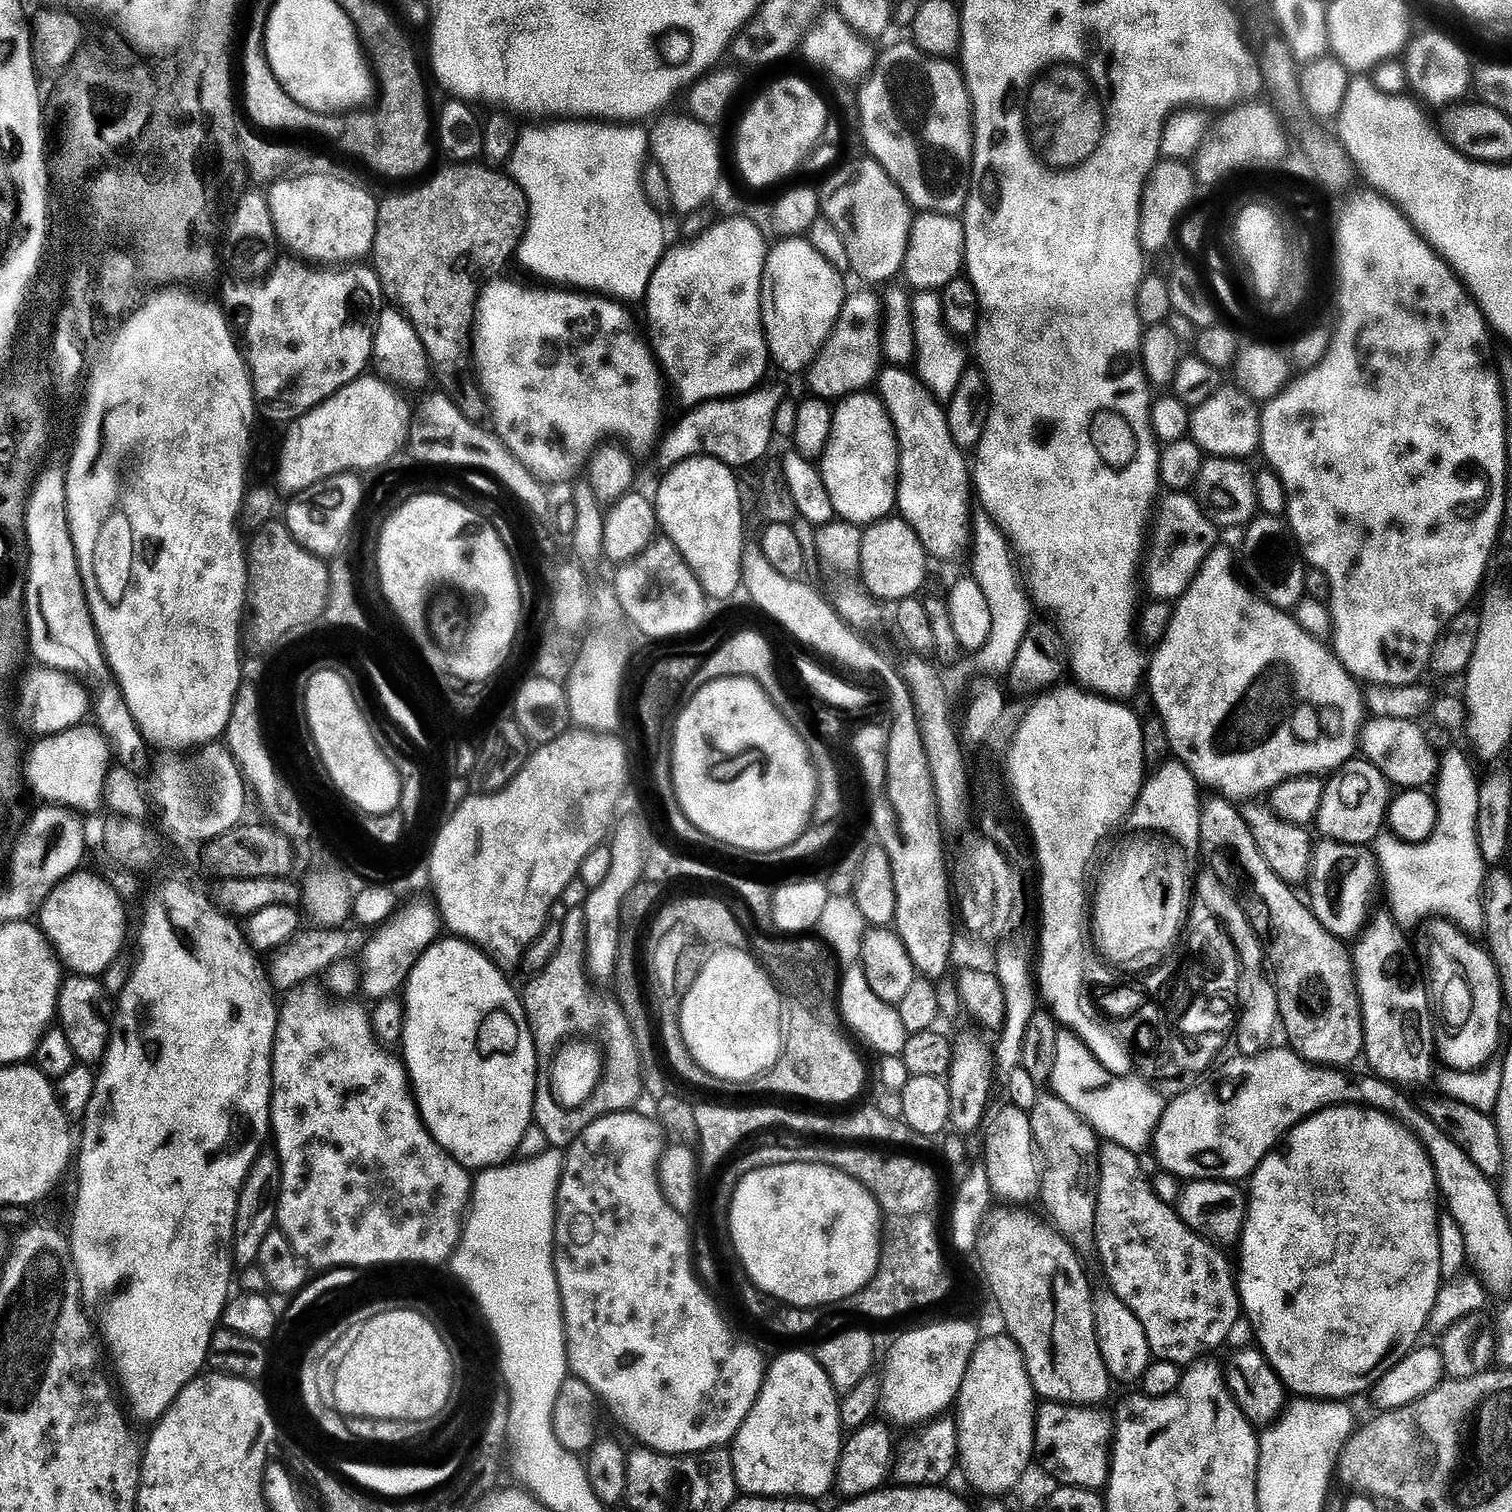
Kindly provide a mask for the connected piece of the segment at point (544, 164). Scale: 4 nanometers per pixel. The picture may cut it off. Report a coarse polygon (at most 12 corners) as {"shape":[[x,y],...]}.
{"shape":[[519,133],[521,260],[541,281],[645,299],[665,251],[650,136]]}

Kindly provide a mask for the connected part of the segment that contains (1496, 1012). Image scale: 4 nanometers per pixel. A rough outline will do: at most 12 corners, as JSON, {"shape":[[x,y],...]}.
{"shape":[[1455,924],[1444,928],[1456,960],[1468,964],[1476,1016],[1438,1056],[1457,1073],[1491,1065],[1501,1051],[1506,1007],[1491,951]]}

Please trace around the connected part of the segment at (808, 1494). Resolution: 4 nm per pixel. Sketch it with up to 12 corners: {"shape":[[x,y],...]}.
{"shape":[[811,1351],[784,1352],[730,1444],[749,1497],[819,1501],[846,1429]]}

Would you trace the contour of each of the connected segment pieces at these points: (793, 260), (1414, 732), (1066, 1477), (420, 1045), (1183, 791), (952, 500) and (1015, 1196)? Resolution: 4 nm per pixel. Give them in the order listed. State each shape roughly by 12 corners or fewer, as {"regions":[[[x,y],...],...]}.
{"regions":[[[807,238],[771,245],[760,312],[775,367],[803,373],[846,299]],[[1372,718],[1361,755],[1402,790],[1429,787],[1439,757],[1408,719]],[[1044,1402],[1035,1455],[1063,1484],[1107,1485],[1114,1424]],[[437,939],[402,992],[402,1063],[469,1170],[534,1124],[522,996]],[[1175,758],[1141,788],[1134,832],[1199,847],[1196,777]],[[911,371],[878,395],[896,431],[898,512],[933,561],[970,544],[970,464]],[[1008,1106],[988,1144],[993,1193],[1041,1195],[1029,1113]]]}

